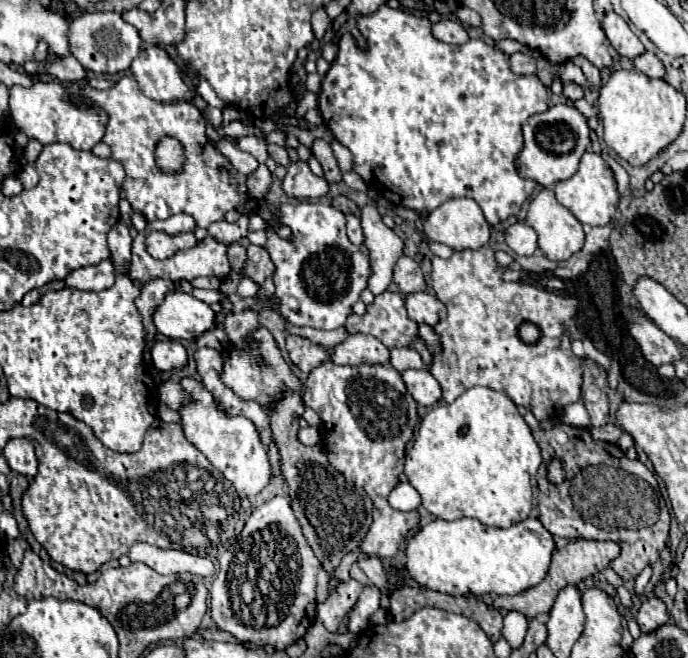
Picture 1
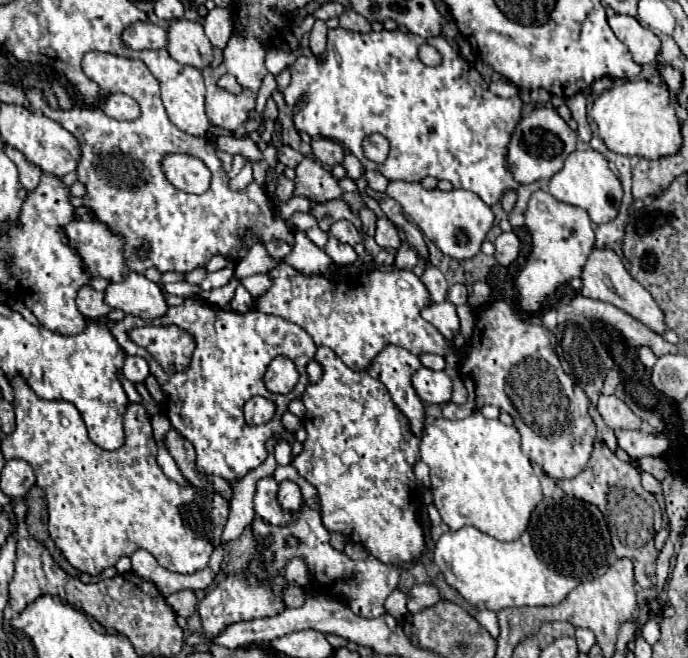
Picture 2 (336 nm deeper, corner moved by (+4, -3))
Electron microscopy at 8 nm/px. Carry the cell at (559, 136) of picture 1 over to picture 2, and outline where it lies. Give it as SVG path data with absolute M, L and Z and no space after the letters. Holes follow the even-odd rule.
M536 108L530 116L522 118L508 144L508 168L516 182L530 184L536 180L548 180L562 170L564 160L576 150L576 132L560 118L556 110Z

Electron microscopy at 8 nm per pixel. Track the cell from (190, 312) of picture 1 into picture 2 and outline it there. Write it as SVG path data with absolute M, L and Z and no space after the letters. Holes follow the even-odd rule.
M124 272L120 282L110 282L104 288L104 302L110 308L120 308L144 320L164 316L168 308L158 284L138 272Z

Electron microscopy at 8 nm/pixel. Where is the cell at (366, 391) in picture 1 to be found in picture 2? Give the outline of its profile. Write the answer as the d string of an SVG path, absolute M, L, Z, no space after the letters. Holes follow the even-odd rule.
M320 346L316 360L324 368L318 384L308 384L302 402L306 406L304 428L308 438L292 466L318 490L322 504L322 522L328 532L340 532L346 540L362 544L372 556L390 566L418 560L424 550L424 530L416 520L420 508L420 490L414 476L414 464L420 460L420 440L412 434L406 416L392 402L386 386L368 372L348 368L330 348Z

